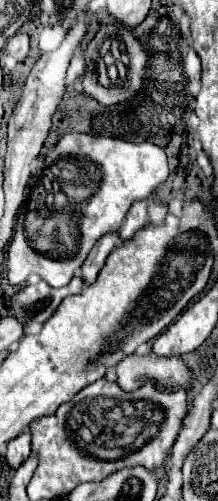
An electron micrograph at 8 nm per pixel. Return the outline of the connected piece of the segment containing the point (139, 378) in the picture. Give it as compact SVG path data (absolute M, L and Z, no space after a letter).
M152 354L126 356L126 360L118 362L116 374L118 374L116 380L118 386L126 392L140 388L146 380L154 380L162 388L176 390L180 386L186 386L186 382L190 382L192 378L190 370L184 366L184 362L178 356L158 358Z

